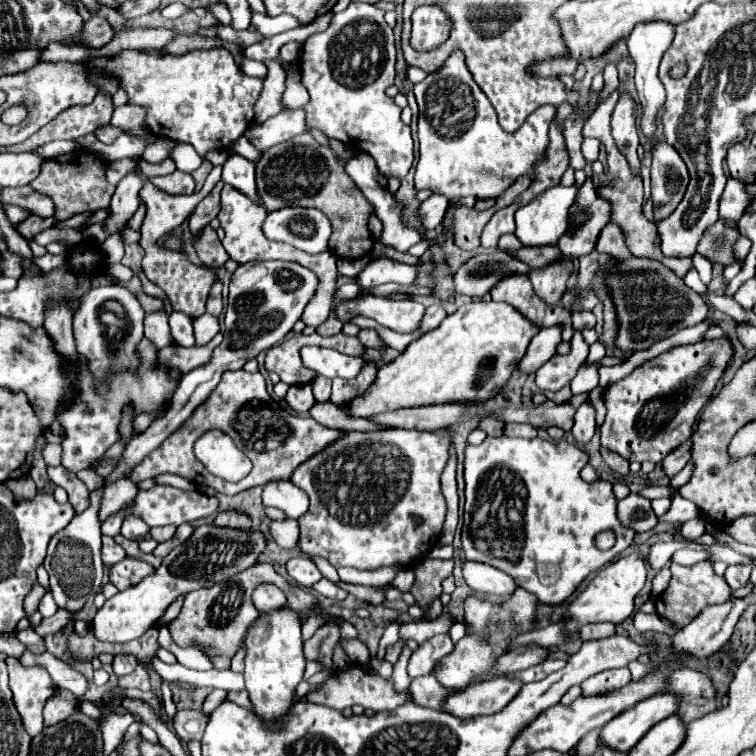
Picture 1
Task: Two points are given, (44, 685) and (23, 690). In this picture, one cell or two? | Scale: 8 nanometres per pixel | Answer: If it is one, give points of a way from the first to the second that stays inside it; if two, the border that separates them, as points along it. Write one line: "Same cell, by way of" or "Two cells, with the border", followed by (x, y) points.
Same cell, by way of (34, 681)

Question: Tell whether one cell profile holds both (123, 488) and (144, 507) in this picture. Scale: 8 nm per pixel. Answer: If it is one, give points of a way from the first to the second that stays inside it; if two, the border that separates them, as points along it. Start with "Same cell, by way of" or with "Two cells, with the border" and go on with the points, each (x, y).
Two cells, with the border (101, 522), (109, 519), (109, 516), (121, 513), (121, 510), (125, 510), (127, 506), (133, 504), (139, 490)

